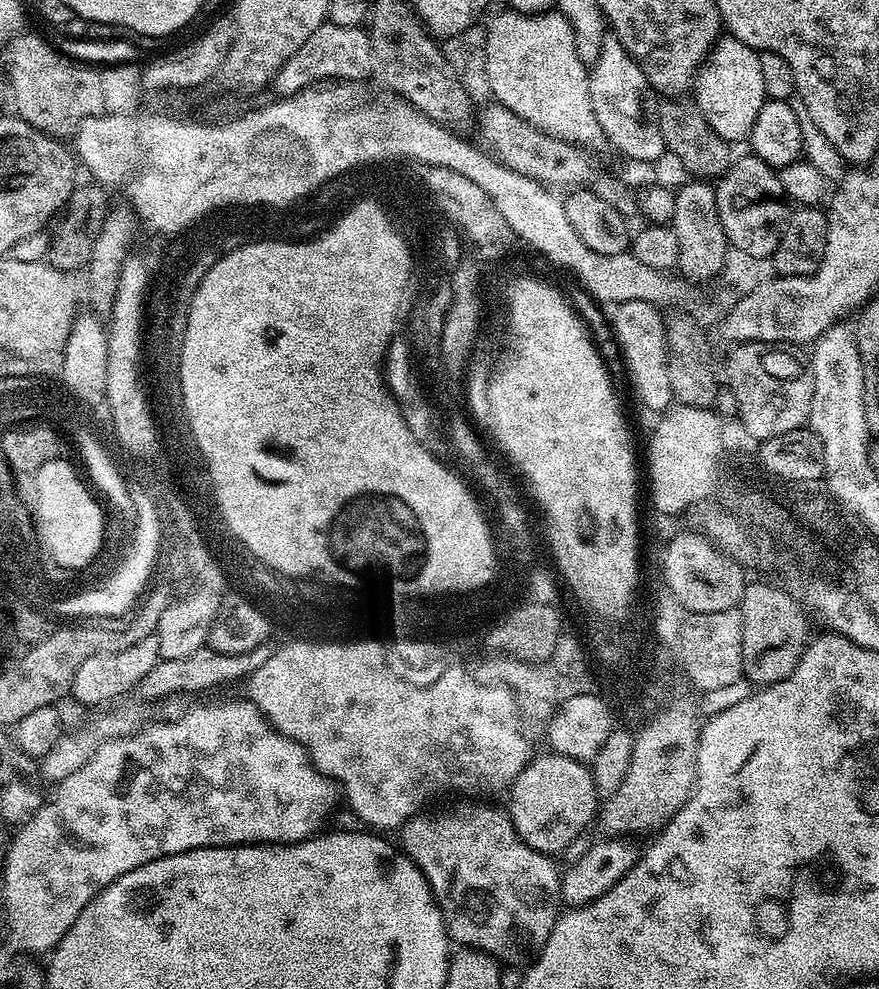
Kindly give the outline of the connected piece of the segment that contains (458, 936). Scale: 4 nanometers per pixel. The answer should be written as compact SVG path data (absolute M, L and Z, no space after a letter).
M460 804L457 808L444 808L441 812L432 811L425 810L405 822L398 829L400 836L398 844L416 863L418 870L422 870L442 910L442 918L448 928L449 937L457 945L481 948L483 952L500 961L501 965L527 965L539 953L546 938L550 938L556 925L556 918L562 912L560 899L562 872L557 861L547 852L539 852L526 846L514 830L512 820L503 807Z

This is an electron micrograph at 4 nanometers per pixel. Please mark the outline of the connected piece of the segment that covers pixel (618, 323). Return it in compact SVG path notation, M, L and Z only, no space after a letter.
M630 300L615 305L611 313L611 331L614 340L620 343L624 356L628 359L628 368L632 371L632 388L636 396L652 412L663 413L673 403L670 377L667 374L667 330L666 320L660 317L661 309L655 304Z

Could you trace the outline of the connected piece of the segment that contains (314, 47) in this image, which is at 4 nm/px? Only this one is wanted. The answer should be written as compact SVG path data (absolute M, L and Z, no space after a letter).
M325 22L290 54L290 58L278 70L274 81L275 95L283 98L301 92L303 88L321 82L360 82L374 72L372 40L363 27L351 28Z

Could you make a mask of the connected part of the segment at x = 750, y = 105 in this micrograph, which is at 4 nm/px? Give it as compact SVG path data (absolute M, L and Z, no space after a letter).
M724 34L716 41L704 67L696 73L694 103L714 133L727 142L747 141L754 122L758 122L758 110L762 110L766 99L760 55L746 42Z

